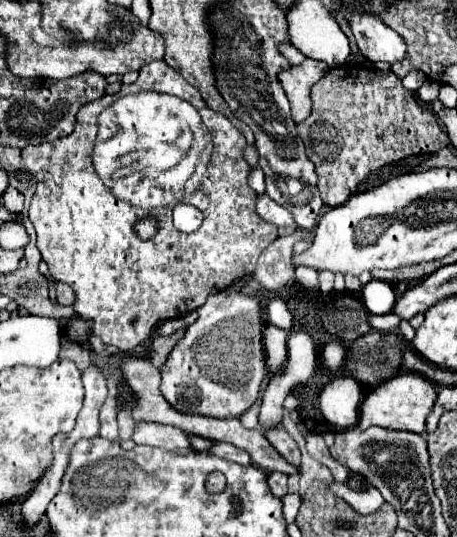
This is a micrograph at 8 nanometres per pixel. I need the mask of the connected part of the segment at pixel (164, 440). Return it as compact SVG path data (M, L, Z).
M137 421L133 441L137 445L151 445L151 447L161 447L161 449L171 449L171 451L189 447L187 435L181 429L153 423L153 421Z

